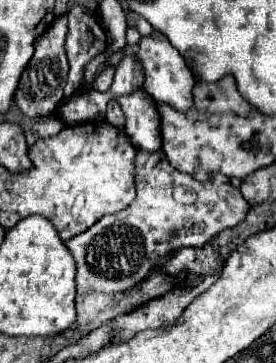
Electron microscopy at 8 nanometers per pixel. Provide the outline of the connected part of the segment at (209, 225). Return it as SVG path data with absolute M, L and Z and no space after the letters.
M137 152L135 184L137 198L125 210L107 214L89 230L65 242L77 264L77 296L87 292L123 294L135 288L175 248L201 248L223 230L243 222L249 212L247 200L231 186L229 178L217 174L213 182L201 184L169 166L163 152Z

